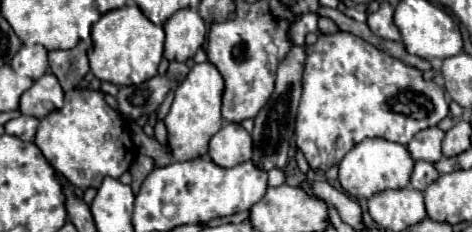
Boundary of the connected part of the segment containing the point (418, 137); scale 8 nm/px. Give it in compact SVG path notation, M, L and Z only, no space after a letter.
M428 127L422 129L414 135L414 139L408 143L408 151L412 155L412 159L422 159L422 161L430 161L430 163L438 163L442 159L442 141L444 141L444 131L438 127Z

